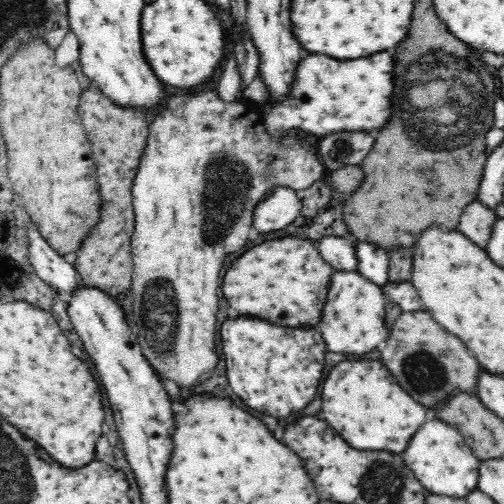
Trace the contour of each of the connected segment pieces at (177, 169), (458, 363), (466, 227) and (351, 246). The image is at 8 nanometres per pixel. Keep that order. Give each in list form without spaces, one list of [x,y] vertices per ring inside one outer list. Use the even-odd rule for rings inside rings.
[[[216,89],[201,91],[198,94],[188,91],[185,96],[172,96],[163,108],[162,112],[154,122],[149,124],[149,136],[144,148],[144,156],[140,160],[138,173],[133,180],[132,204],[135,214],[135,228],[131,236],[131,260],[133,261],[132,292],[133,292],[133,327],[141,353],[151,366],[151,369],[158,374],[160,380],[172,380],[179,388],[192,390],[196,388],[204,376],[210,376],[218,366],[218,346],[216,346],[216,314],[218,314],[218,288],[220,288],[220,272],[224,268],[226,256],[232,252],[238,252],[246,244],[246,236],[252,228],[252,213],[255,206],[263,199],[263,196],[278,185],[284,185],[294,190],[308,188],[318,180],[327,176],[327,171],[321,161],[312,155],[308,149],[304,149],[295,139],[287,138],[286,144],[281,148],[278,142],[270,139],[263,125],[262,107],[250,101],[246,97],[237,99],[233,103],[222,103],[216,95]]]
[[[426,310],[403,313],[393,324],[390,337],[384,344],[386,344],[386,348],[384,350],[380,348],[380,356],[382,356],[384,366],[392,372],[392,376],[396,378],[396,384],[400,384],[400,388],[412,400],[422,404],[424,408],[430,408],[435,412],[440,404],[444,404],[450,396],[454,396],[458,392],[477,396],[479,388],[478,374],[482,369],[479,362],[455,334],[448,332],[442,325],[438,324]]]
[[[474,200],[464,208],[457,230],[460,230],[459,233],[468,238],[468,241],[472,241],[476,247],[487,251],[492,228],[497,220],[498,216],[494,209],[486,208]]]
[[[351,235],[344,238],[326,236],[320,242],[320,254],[338,272],[357,272],[357,247],[358,241]]]

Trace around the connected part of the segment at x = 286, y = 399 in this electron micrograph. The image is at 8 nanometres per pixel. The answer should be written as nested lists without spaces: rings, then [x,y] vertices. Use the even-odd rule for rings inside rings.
[[[258,318],[228,320],[222,330],[232,392],[252,410],[286,418],[312,404],[324,378],[326,346],[316,330],[278,328]]]

